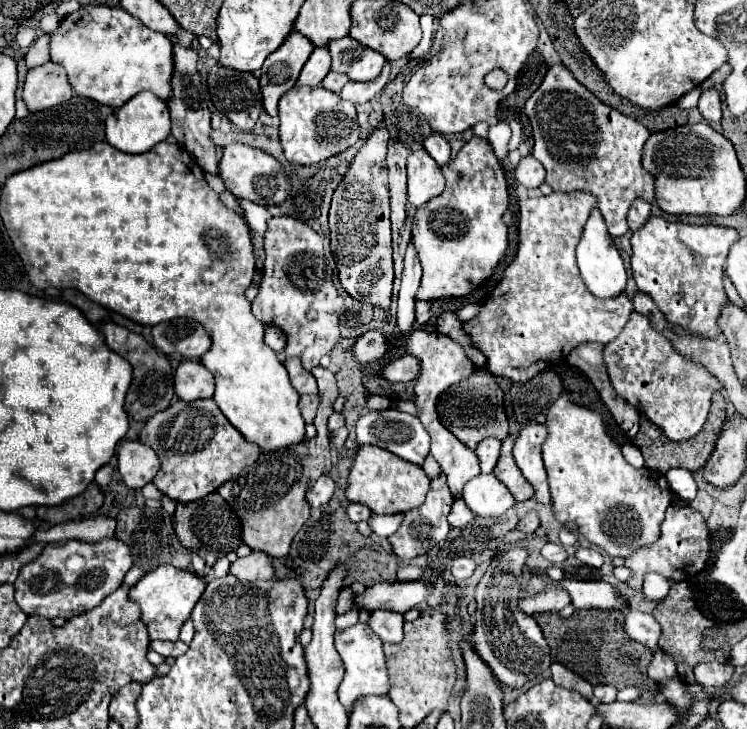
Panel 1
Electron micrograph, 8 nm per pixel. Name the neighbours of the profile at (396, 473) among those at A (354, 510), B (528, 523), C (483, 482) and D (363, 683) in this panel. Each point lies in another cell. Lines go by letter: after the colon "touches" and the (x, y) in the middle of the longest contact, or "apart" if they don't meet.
A: touches (363, 504)
B: apart
C: apart
D: apart

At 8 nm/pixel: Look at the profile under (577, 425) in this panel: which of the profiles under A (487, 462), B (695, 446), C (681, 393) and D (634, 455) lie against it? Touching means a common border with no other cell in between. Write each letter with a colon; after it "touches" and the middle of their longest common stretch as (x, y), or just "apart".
A: apart
B: touches (654, 470)
C: apart
D: touches (628, 461)

